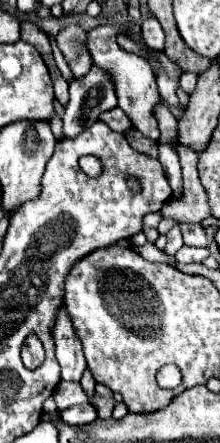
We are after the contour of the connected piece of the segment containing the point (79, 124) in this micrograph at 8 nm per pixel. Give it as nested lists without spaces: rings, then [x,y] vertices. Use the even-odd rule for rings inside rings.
[[[91,66],[83,78],[75,78],[69,84],[71,100],[63,116],[65,138],[73,138],[97,122],[101,112],[117,106],[117,94],[113,92],[113,82],[101,68]]]

